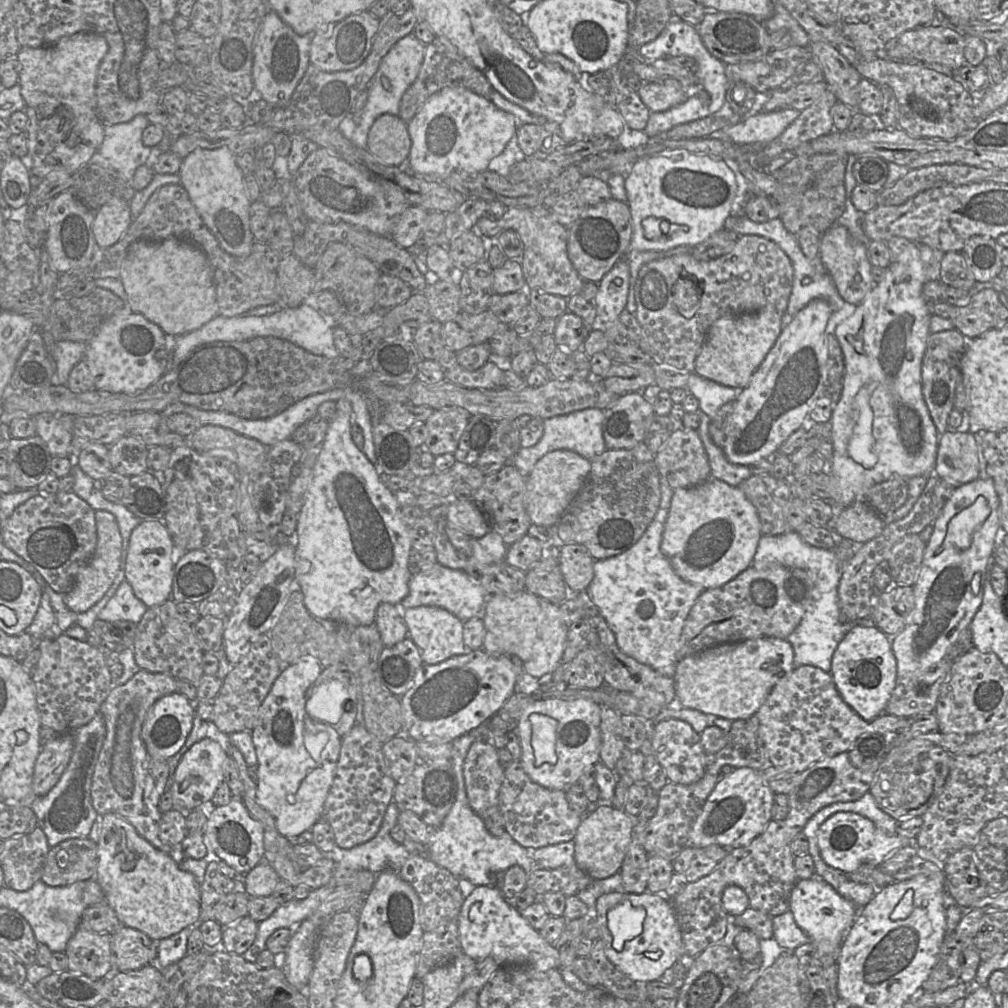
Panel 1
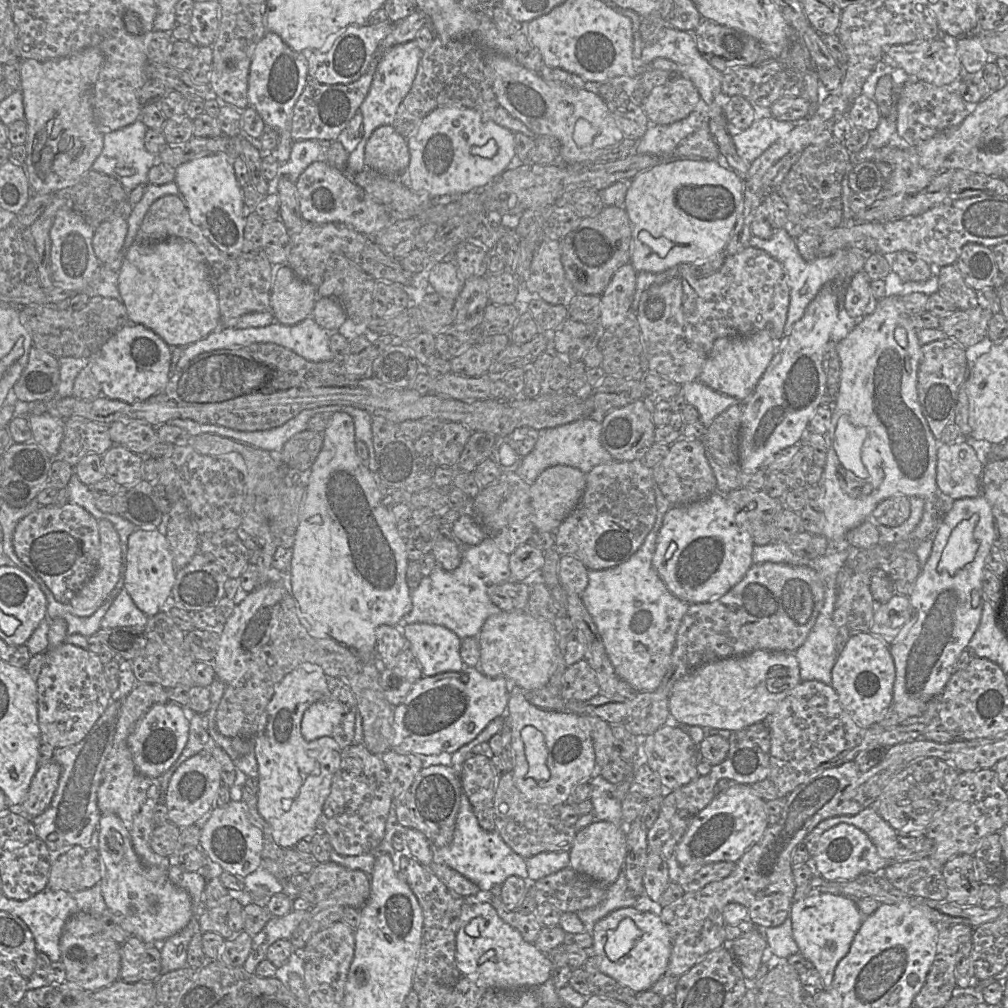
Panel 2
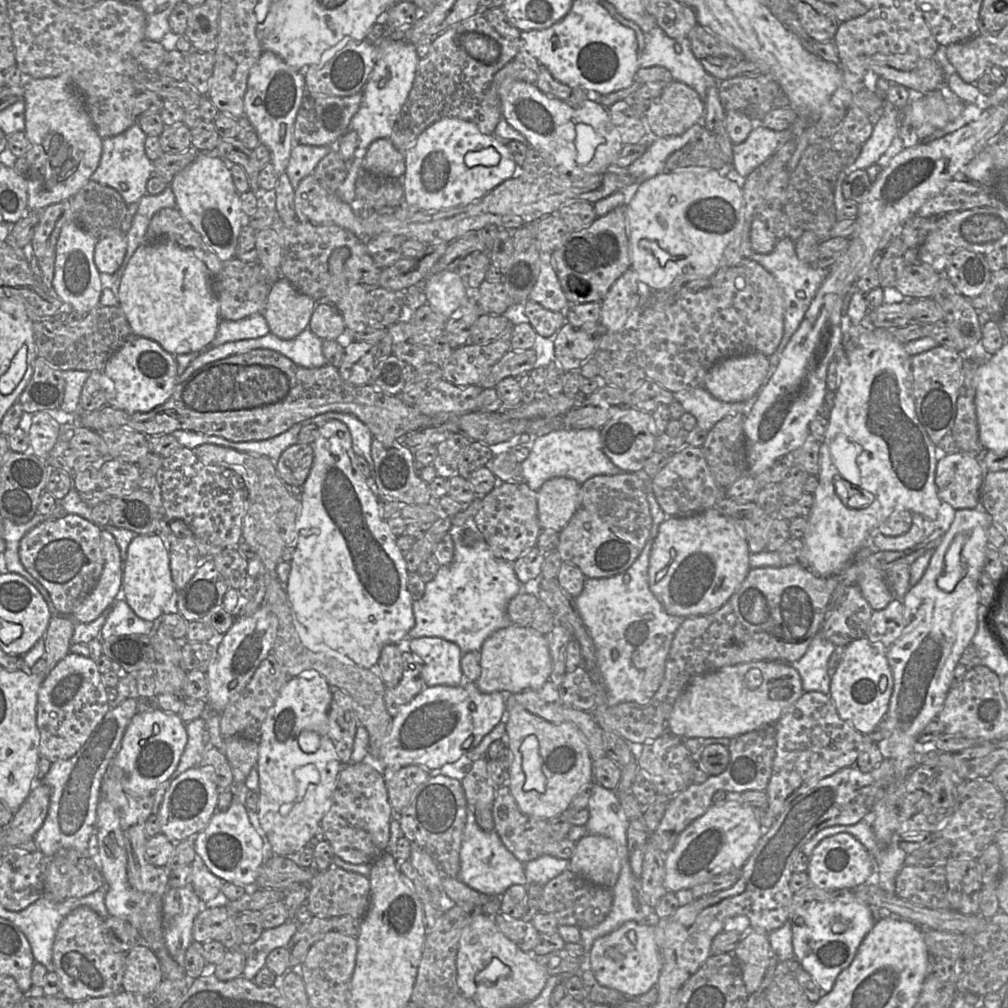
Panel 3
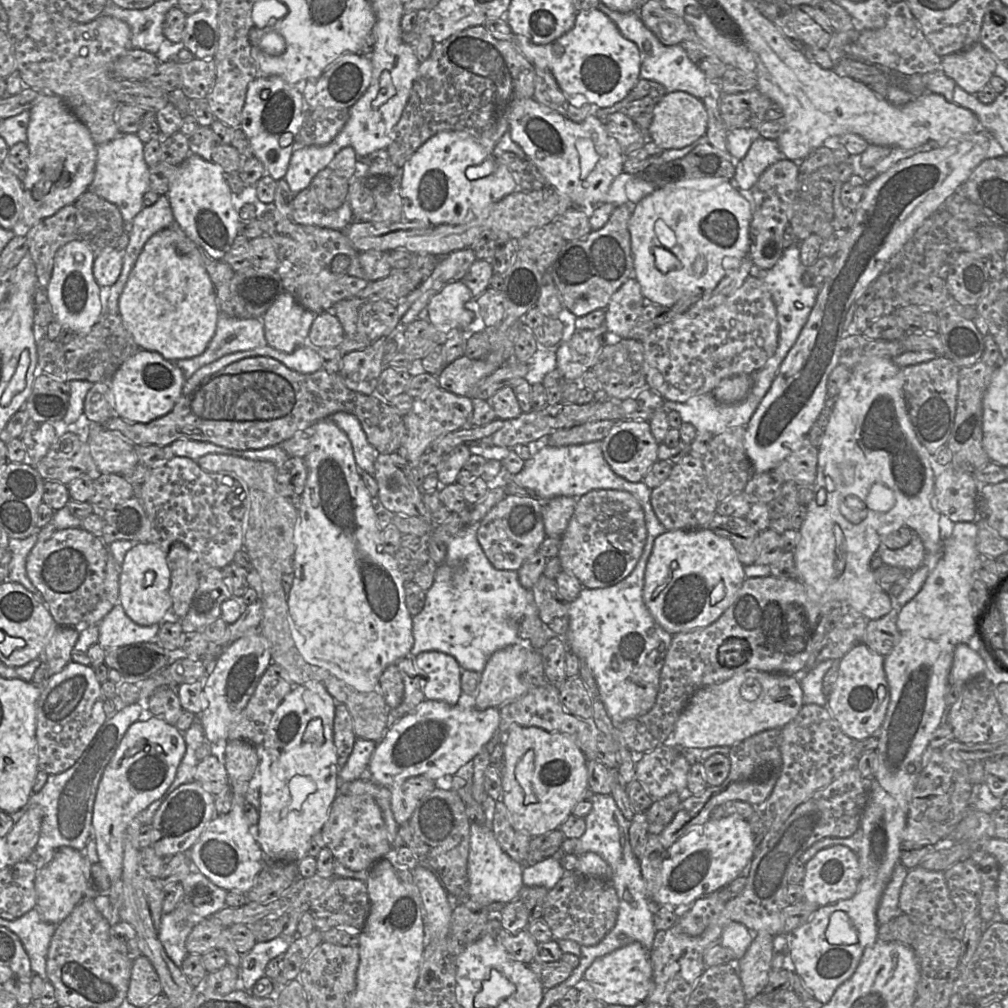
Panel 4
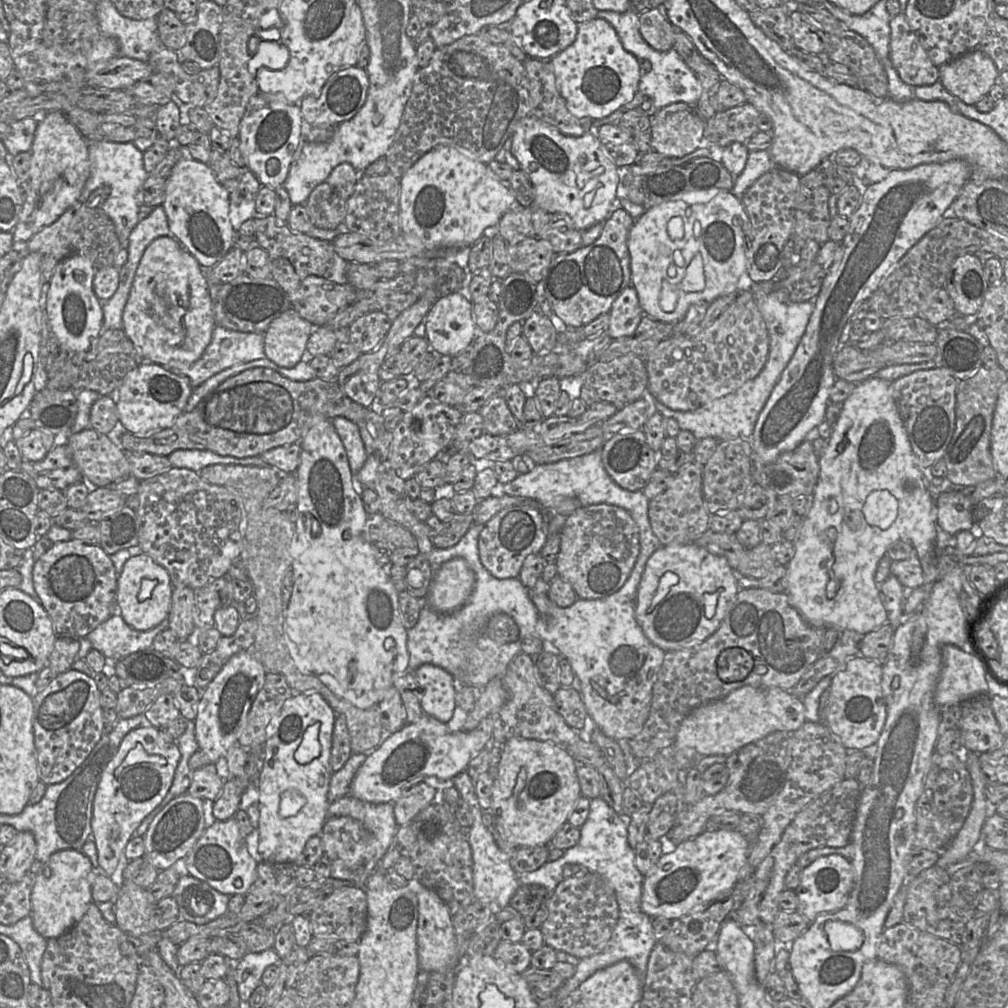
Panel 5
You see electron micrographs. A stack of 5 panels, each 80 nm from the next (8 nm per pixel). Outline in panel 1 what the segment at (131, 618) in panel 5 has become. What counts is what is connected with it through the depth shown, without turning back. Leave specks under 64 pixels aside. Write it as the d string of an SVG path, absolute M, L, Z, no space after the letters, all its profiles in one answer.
M141 521L131 532L125 579L132 587L135 596L147 608L160 605L172 598L176 555L179 553L163 521Z

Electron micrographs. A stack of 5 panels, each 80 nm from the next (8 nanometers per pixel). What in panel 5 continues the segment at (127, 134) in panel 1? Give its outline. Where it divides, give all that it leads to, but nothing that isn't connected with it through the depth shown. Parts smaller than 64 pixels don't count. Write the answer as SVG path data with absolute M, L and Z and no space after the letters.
M107 140L88 141L90 175L80 195L80 202L85 203L91 194L100 186L109 186L111 193L104 202L102 210L114 224L121 247L128 247L129 236L138 223L140 206L137 203L137 193L142 190L149 174L143 163L143 152L133 142L117 143Z

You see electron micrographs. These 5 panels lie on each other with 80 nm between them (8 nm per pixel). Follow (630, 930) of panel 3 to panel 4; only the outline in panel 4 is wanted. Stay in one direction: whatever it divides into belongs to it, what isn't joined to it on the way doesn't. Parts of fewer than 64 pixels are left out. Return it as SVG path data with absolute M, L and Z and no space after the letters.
M633 942L597 958L587 969L583 979L597 999L609 1005L635 1007L646 1000L652 987L652 975L650 952L641 944Z

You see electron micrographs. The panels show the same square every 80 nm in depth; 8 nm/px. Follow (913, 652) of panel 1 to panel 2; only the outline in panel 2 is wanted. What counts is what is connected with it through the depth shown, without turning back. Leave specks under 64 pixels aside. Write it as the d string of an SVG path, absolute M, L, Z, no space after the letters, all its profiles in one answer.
M983 494L974 498L962 498L954 500L951 510L944 515L940 525L938 526L934 535L932 550L929 559L927 560L926 564L921 568L920 574L909 595L909 599L912 605L912 616L910 617L904 628L901 630L901 632L898 634L898 636L895 638L893 643L890 644L890 653L895 665L895 681L893 688L892 704L895 712L900 718L913 718L919 716L922 713L927 702L942 693L951 675L955 671L955 664L960 654L969 647L969 643L978 628L981 618L984 603L982 577L984 569L987 566L987 557L989 556L989 553L995 545L996 535L997 529L994 516L992 514L991 507Z

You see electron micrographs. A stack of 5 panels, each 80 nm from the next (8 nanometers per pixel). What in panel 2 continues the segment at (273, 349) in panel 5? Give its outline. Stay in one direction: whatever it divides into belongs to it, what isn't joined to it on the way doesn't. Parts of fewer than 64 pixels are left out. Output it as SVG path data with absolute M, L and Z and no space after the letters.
M286 264L273 266L273 284L269 310L275 322L295 325L310 317L318 295L316 289L301 280Z

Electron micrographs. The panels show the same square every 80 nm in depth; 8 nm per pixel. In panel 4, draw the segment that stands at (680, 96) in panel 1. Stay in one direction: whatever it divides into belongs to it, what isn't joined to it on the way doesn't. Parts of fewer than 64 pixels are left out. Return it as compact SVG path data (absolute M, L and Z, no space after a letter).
M683 91L666 92L655 105L650 139L662 150L685 148L706 136L707 112L702 100Z

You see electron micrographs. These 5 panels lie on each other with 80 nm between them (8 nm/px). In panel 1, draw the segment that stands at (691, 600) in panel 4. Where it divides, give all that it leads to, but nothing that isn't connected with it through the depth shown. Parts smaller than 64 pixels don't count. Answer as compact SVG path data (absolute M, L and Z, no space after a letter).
M711 476L699 485L673 491L660 548L682 580L709 589L724 585L751 566L761 535L757 509L744 492Z

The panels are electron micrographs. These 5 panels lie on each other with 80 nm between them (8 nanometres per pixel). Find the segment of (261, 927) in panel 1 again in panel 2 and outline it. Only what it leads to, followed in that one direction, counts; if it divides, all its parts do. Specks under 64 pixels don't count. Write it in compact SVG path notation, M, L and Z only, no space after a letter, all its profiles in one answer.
M292 910L282 917L272 917L265 927L253 937L251 951L244 964L248 973L255 973L257 966L266 958L268 948L277 940L290 940L309 911Z

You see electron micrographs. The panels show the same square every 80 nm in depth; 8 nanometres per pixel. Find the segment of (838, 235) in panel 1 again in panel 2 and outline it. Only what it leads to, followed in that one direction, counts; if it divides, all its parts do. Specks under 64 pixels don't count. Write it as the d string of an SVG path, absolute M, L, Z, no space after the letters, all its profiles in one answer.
M864 270L850 280L845 293L845 310L856 320L873 312L876 301L871 294L871 280Z

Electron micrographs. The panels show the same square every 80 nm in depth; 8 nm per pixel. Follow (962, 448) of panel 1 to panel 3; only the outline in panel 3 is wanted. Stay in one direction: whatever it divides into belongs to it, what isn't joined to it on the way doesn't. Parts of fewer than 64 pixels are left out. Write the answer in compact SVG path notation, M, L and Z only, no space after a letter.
M958 450L941 455L936 468L938 497L955 511L980 506L980 492L985 472L981 458Z

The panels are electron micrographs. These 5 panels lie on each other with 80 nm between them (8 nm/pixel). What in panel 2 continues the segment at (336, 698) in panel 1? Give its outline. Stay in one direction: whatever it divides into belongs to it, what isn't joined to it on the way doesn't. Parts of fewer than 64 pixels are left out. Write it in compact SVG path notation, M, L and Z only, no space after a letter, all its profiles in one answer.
M322 699L312 704L302 718L302 736L309 742L331 736L333 728L340 722L342 715L343 707L337 700Z

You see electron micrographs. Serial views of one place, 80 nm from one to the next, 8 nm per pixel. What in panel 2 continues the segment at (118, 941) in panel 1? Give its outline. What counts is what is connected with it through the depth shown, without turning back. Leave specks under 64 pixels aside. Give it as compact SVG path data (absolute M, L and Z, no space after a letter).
M130 936L120 945L120 953L120 979L124 982L155 982L163 973L158 945L147 944L136 936Z

